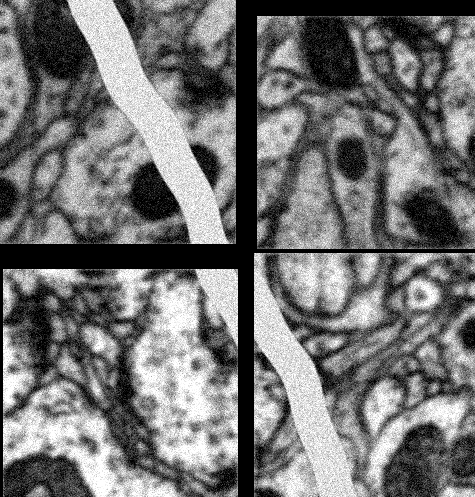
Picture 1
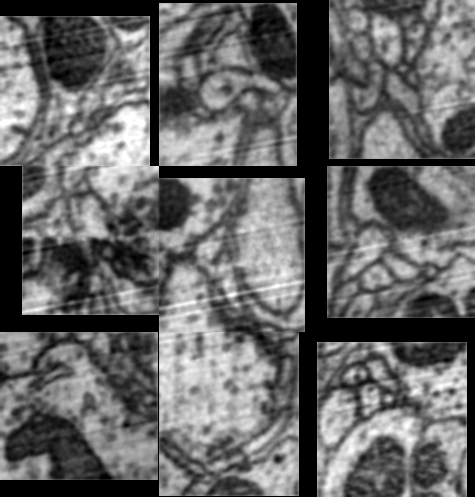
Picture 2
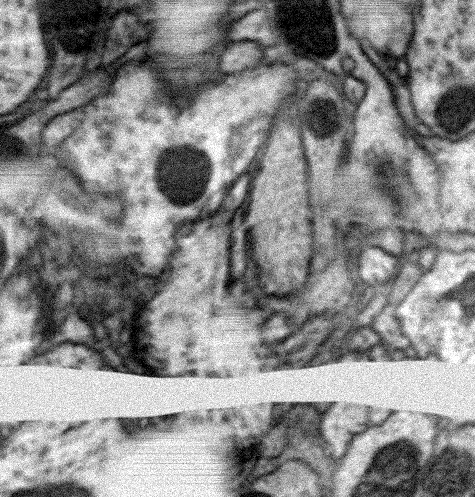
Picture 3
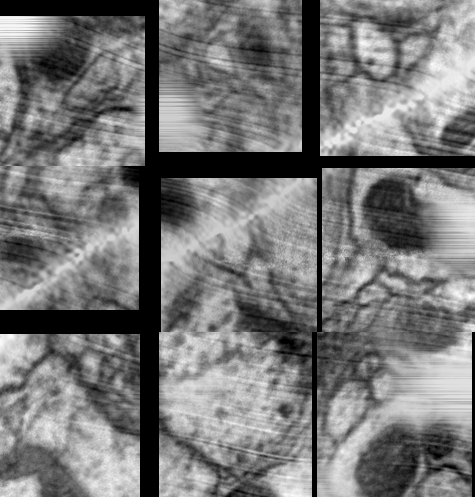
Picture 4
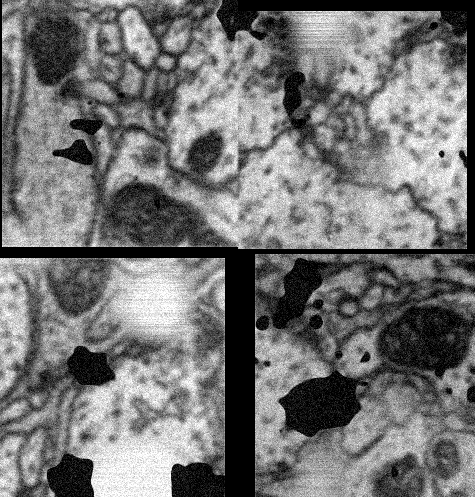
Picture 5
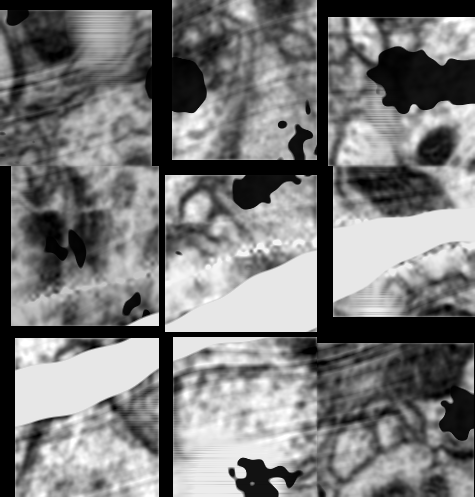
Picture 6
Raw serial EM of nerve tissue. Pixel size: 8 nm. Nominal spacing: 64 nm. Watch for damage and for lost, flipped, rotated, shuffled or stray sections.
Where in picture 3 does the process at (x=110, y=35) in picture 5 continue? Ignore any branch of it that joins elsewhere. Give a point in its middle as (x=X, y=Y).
(x=349, y=1)

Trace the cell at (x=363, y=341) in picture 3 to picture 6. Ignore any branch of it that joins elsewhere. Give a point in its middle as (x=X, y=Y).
(x=375, y=409)

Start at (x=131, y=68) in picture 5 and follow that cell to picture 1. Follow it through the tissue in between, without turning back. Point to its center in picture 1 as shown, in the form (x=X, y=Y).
(x=384, y=123)

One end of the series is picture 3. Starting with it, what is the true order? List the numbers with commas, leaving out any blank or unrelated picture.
3, 1, 2, 4, 6, 5

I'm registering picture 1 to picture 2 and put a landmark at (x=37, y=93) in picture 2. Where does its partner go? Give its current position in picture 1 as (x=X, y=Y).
(x=26, y=77)

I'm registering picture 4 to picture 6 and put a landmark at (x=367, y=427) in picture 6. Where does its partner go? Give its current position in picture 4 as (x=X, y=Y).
(x=362, y=387)

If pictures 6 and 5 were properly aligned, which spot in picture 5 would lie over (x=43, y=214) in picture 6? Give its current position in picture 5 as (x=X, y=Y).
(x=277, y=19)

